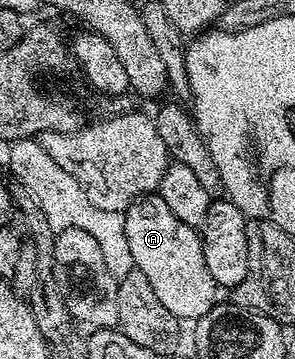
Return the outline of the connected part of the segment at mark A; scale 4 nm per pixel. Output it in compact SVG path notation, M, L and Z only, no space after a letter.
M158 194L140 197L124 216L135 271L146 274L162 306L181 322L195 322L206 315L218 302L218 285L210 278L210 270L206 270L199 231L180 221Z

